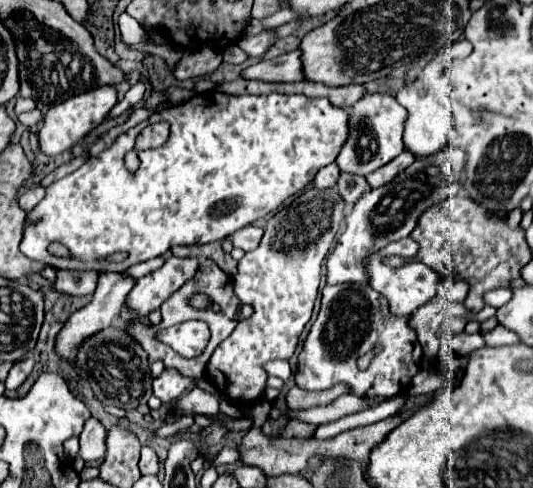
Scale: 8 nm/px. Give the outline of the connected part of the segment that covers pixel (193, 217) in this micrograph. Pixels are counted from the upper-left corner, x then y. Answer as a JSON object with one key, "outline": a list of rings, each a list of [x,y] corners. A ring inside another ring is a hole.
{"outline":[[[211,90],[211,92],[203,92],[203,94],[195,94],[193,98],[189,98],[187,102],[183,104],[177,104],[177,106],[169,106],[161,112],[155,112],[151,114],[145,122],[141,122],[139,126],[127,130],[125,134],[121,134],[107,150],[103,150],[99,156],[91,156],[85,160],[85,164],[75,170],[73,174],[53,182],[47,186],[47,196],[27,214],[27,222],[25,222],[25,228],[23,228],[23,240],[21,240],[21,252],[35,260],[35,262],[43,262],[55,270],[95,270],[95,272],[125,272],[127,268],[131,268],[133,264],[137,262],[145,262],[145,260],[151,260],[151,258],[157,258],[157,256],[163,256],[167,250],[171,250],[173,246],[179,246],[179,244],[207,244],[207,242],[215,242],[215,240],[223,240],[225,236],[231,236],[233,232],[241,230],[243,226],[249,226],[253,224],[255,220],[267,216],[269,212],[277,210],[281,206],[281,202],[285,202],[289,196],[297,194],[299,190],[303,190],[305,184],[309,184],[313,180],[313,176],[327,164],[331,164],[343,142],[345,142],[345,134],[347,134],[347,114],[343,108],[337,108],[333,106],[327,98],[307,98],[303,94],[267,94],[267,96],[231,96],[231,94],[223,94],[223,92],[217,92],[217,90]],[[153,122],[169,122],[171,124],[171,134],[169,134],[169,140],[159,146],[159,148],[153,148],[153,150],[143,150],[139,152],[139,160],[141,160],[141,166],[137,170],[137,174],[131,174],[127,168],[125,168],[125,154],[129,150],[133,150],[135,146],[135,138],[137,134],[153,124]],[[57,240],[61,244],[65,244],[71,252],[71,258],[57,258],[57,256],[51,256],[47,252],[47,246]],[[115,252],[125,252],[127,258],[123,262],[107,262],[103,258],[115,254]]]}

